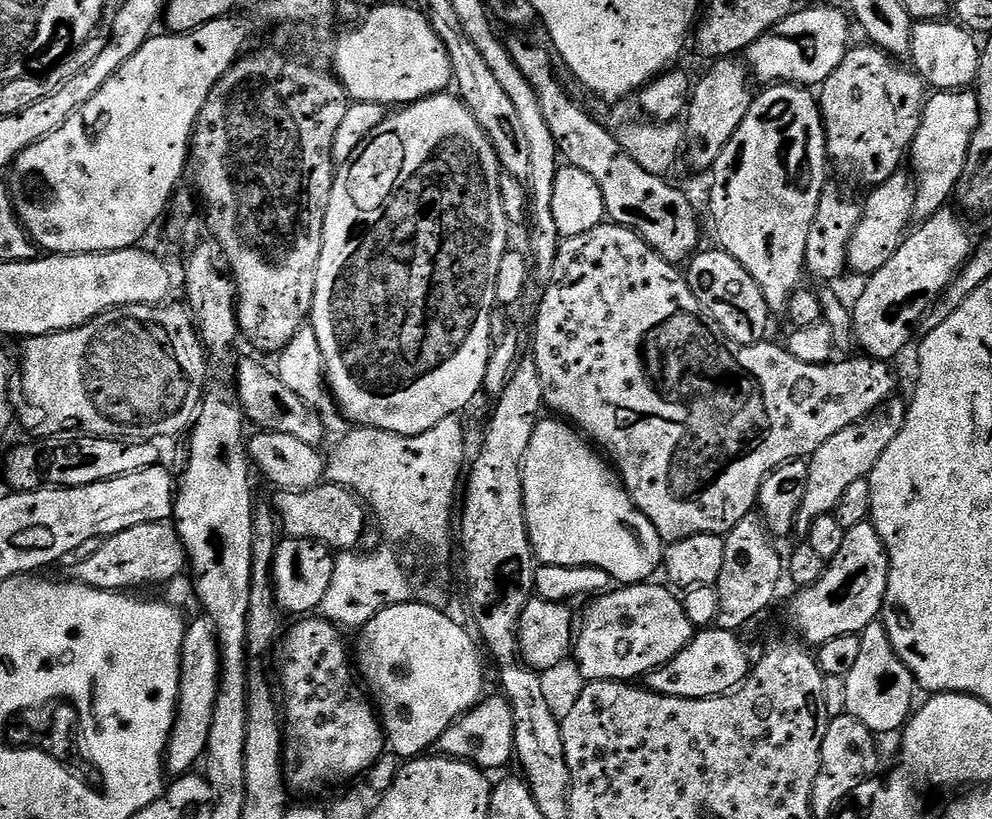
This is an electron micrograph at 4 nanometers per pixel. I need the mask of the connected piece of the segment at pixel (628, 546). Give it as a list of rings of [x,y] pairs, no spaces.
[[[560,418],[541,419],[537,424],[534,434],[531,435],[530,446],[524,455],[524,463],[521,464],[523,470],[523,502],[524,513],[526,514],[526,526],[528,527],[528,537],[532,543],[532,551],[539,563],[553,564],[562,567],[598,567],[611,576],[613,581],[619,582],[621,585],[642,584],[653,579],[652,576],[661,567],[664,558],[665,541],[661,540],[658,530],[654,530],[654,526],[650,522],[650,518],[646,518],[646,514],[642,514],[633,506],[628,491],[624,489],[620,483],[620,477],[610,467],[609,461],[571,423],[565,422]]]

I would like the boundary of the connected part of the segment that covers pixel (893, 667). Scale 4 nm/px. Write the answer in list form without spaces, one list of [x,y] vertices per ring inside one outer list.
[[[883,623],[866,626],[864,631],[859,633],[859,638],[861,645],[858,659],[848,676],[843,677],[847,715],[858,718],[862,726],[874,733],[899,733],[914,711],[912,699],[915,698],[916,692],[918,693],[916,679],[910,674],[902,658],[898,658]]]

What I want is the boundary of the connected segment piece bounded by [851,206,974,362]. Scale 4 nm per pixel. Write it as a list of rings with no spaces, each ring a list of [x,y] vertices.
[[[945,206],[933,216],[927,217],[920,225],[913,227],[898,246],[894,258],[882,266],[882,270],[867,277],[864,289],[860,292],[852,310],[852,339],[857,349],[861,348],[865,357],[874,360],[892,362],[892,359],[912,340],[912,331],[917,331],[920,319],[928,309],[939,299],[941,292],[948,288],[948,283],[955,278],[961,266],[972,255],[974,236],[968,233],[964,220],[959,211],[951,212],[951,207]]]

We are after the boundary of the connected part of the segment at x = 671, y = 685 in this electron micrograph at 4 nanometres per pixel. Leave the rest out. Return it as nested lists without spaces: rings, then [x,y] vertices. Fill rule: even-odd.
[[[715,626],[705,627],[693,635],[693,639],[660,668],[649,672],[647,687],[658,694],[674,698],[714,698],[734,692],[751,672],[752,662],[737,633]]]

